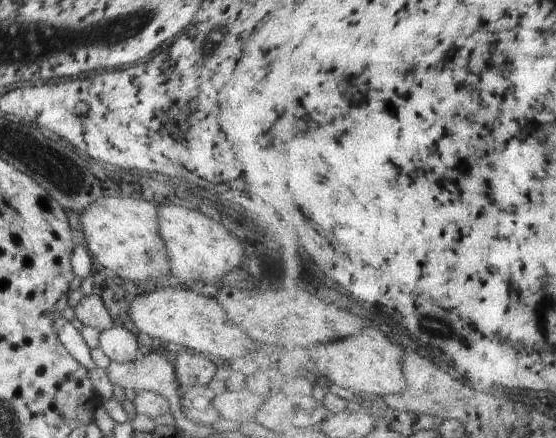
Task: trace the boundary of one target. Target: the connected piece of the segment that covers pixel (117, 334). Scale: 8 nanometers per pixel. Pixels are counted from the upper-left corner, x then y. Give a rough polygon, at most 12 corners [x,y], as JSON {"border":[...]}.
{"border":[[125,328],[99,334],[99,347],[117,363],[136,360],[138,343]]}

